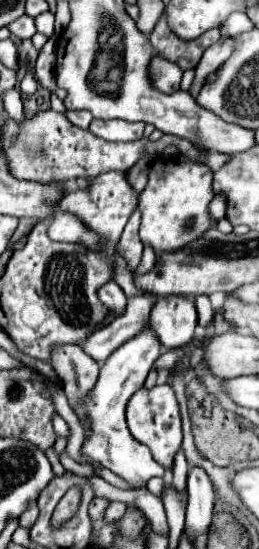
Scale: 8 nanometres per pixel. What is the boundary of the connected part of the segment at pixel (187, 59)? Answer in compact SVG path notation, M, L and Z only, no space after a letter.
M161 18L155 26L155 30L151 32L149 40L153 44L153 48L157 50L157 56L175 62L181 70L191 70L193 66L199 64L205 48L209 48L209 44L215 44L221 38L221 32L217 28L207 30L201 38L193 40L193 42L181 42L169 28L165 18Z

